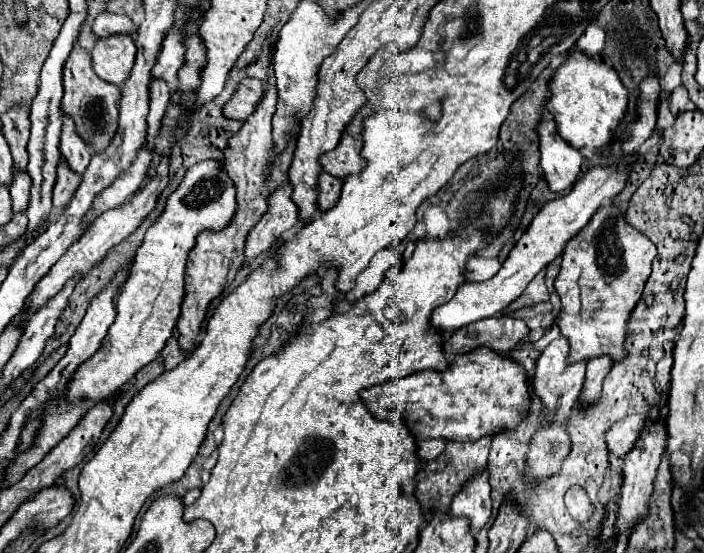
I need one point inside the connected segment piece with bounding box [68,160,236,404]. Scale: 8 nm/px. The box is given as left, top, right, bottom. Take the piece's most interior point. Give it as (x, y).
(149, 305)

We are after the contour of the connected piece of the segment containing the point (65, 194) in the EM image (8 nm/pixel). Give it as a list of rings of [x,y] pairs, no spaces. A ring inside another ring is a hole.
[[[64,158],[58,164],[58,180],[54,186],[54,208],[60,212],[68,206],[68,202],[72,200],[72,194],[76,192],[76,188],[80,186],[80,174],[76,174],[66,162]]]

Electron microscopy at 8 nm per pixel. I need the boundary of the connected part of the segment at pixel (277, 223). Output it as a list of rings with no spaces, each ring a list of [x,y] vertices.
[[[290,182],[284,184],[280,190],[276,190],[276,194],[272,194],[272,200],[268,200],[266,214],[252,228],[252,234],[248,234],[248,242],[244,250],[246,260],[252,260],[264,254],[266,250],[270,250],[282,232],[286,232],[288,228],[300,222],[298,208],[290,196],[292,196]]]

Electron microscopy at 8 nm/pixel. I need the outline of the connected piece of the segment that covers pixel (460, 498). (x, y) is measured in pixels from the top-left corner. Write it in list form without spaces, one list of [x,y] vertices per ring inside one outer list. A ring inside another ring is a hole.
[[[482,470],[474,478],[470,478],[460,488],[460,492],[452,498],[450,514],[470,518],[472,530],[478,532],[490,518],[490,510],[492,510],[492,502],[490,502],[488,472]]]

